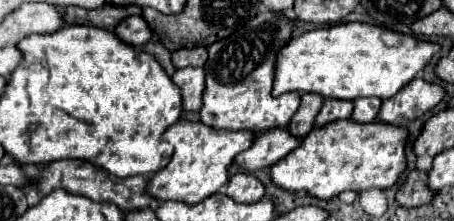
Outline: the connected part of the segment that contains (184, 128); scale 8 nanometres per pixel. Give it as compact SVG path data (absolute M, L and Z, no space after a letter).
M180 119L166 129L164 141L174 147L174 155L162 171L150 177L146 193L156 201L182 201L186 205L196 205L226 185L232 159L236 153L252 145L254 133L226 133L224 129L210 129L200 121Z

